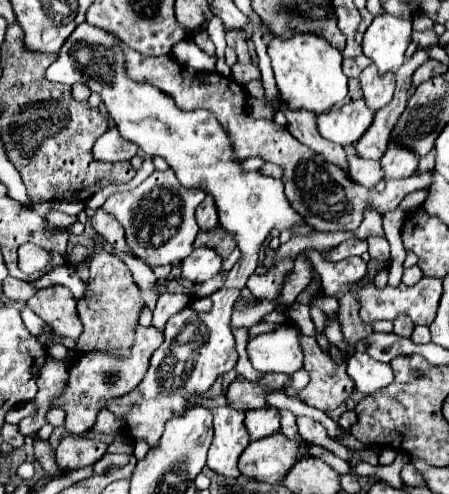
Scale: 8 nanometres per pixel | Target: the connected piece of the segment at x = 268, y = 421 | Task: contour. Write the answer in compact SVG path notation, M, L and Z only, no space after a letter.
M272 406L248 410L244 422L246 422L246 428L248 428L250 440L260 440L260 438L272 436L280 430L280 414Z

